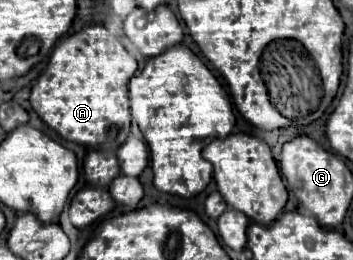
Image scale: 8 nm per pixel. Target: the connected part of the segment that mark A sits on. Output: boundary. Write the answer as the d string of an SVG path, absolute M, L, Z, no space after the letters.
M91 25L63 37L55 45L47 69L31 89L29 103L65 141L117 151L129 135L131 113L127 85L135 71L137 61L127 53L119 39L103 25Z

